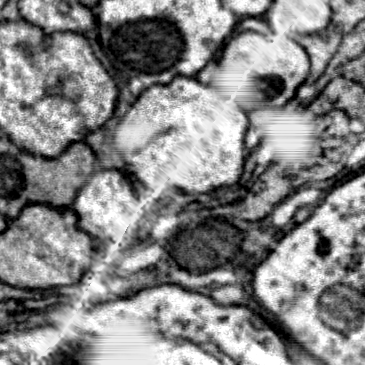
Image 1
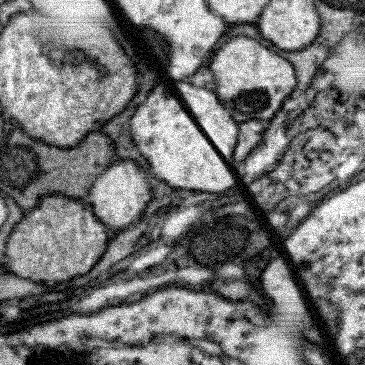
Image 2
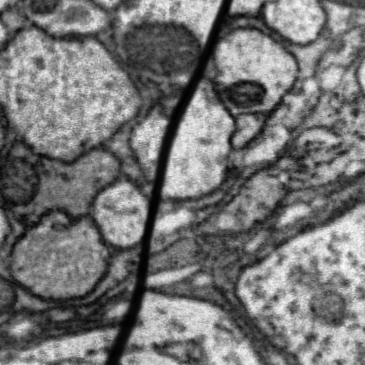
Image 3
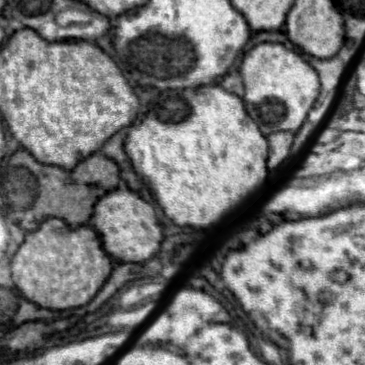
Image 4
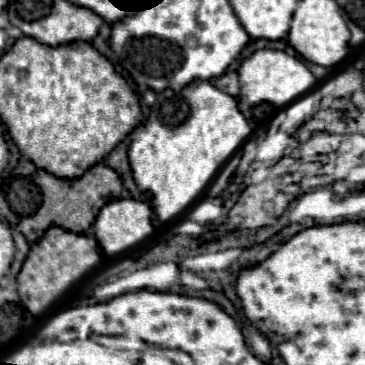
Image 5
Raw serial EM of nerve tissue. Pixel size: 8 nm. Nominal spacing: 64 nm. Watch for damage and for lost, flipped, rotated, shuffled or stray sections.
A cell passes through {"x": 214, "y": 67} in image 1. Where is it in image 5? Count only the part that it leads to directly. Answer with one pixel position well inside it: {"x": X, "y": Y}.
{"x": 229, "y": 83}

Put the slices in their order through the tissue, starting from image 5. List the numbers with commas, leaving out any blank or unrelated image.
5, 4, 3, 2, 1

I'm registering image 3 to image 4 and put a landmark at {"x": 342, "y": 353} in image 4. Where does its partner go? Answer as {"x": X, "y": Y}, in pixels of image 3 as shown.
{"x": 342, "y": 356}

